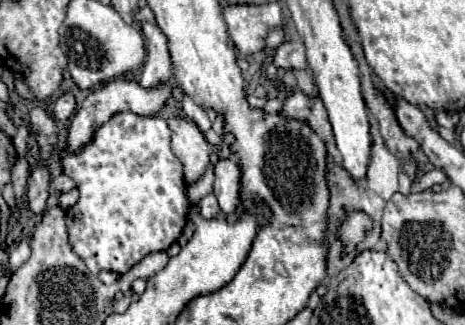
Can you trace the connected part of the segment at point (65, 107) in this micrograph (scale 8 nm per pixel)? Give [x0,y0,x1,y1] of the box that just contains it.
[52,93,76,121]

